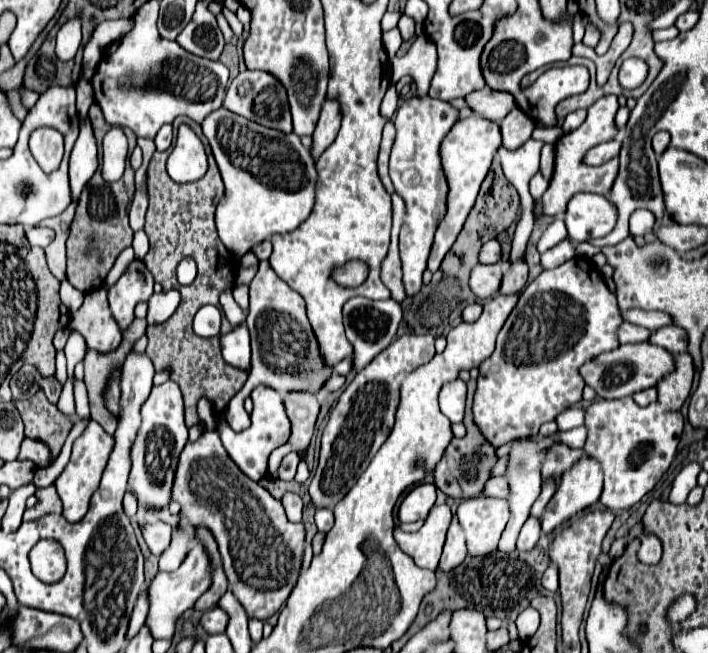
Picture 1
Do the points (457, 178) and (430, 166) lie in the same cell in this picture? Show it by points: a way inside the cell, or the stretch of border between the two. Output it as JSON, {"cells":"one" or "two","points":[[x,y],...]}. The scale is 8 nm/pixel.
{"cells":"two","points":[[445,216],[449,187],[442,167],[440,147],[444,142],[445,136],[450,132]]}

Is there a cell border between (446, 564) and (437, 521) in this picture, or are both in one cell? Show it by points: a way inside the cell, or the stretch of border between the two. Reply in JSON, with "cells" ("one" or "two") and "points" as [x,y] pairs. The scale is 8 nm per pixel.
{"cells":"two","points":[[437,568],[443,553],[445,540],[448,534],[449,524],[452,524],[454,516]]}

